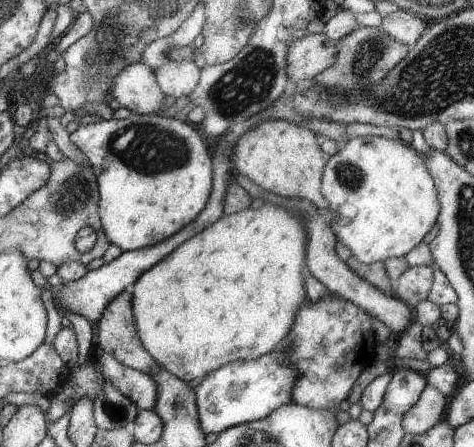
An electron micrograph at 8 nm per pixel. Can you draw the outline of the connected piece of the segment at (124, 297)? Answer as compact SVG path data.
M130 289L118 293L102 311L102 319L96 325L96 341L98 347L102 349L102 353L110 353L114 359L118 359L122 365L146 373L146 375L154 375L156 371L162 371L160 365L156 363L156 359L152 359L152 355L144 349L138 331L136 331L136 323L134 323L134 311L132 311L132 295Z

